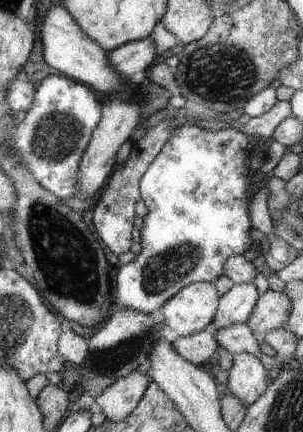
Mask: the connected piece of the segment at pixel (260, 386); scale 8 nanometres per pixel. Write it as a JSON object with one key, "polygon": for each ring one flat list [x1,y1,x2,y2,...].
{"polygon":[[236,354,232,368,228,370,226,378,226,392,234,396,246,408,252,406,268,388,270,378,264,364,258,356,252,354]]}

